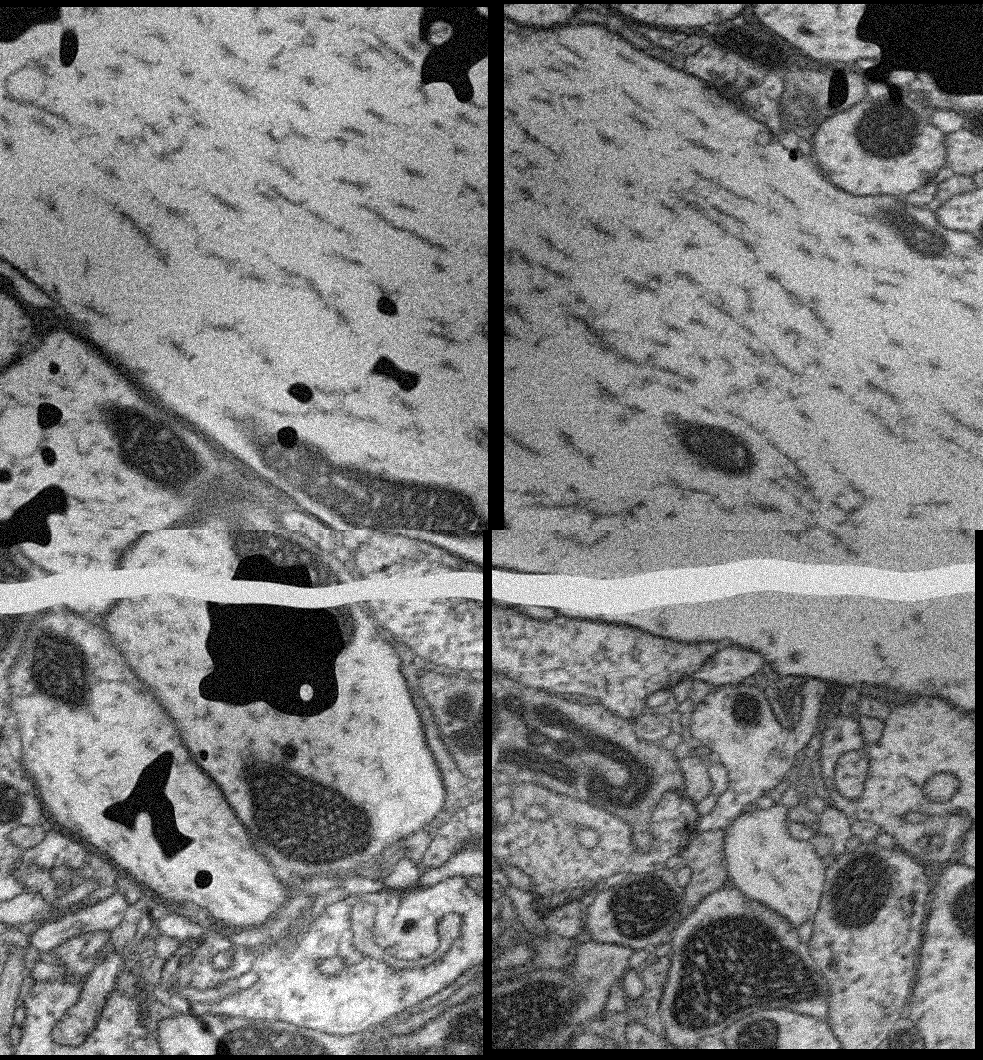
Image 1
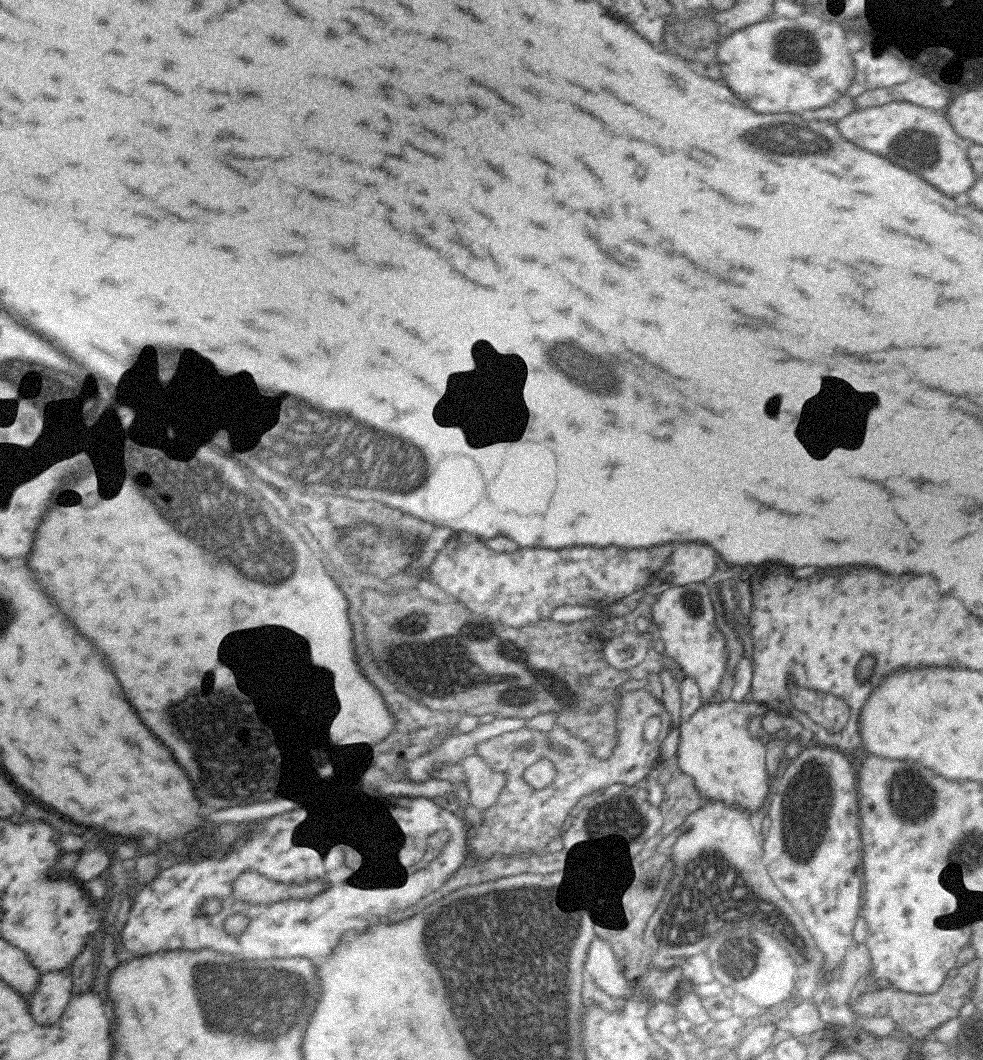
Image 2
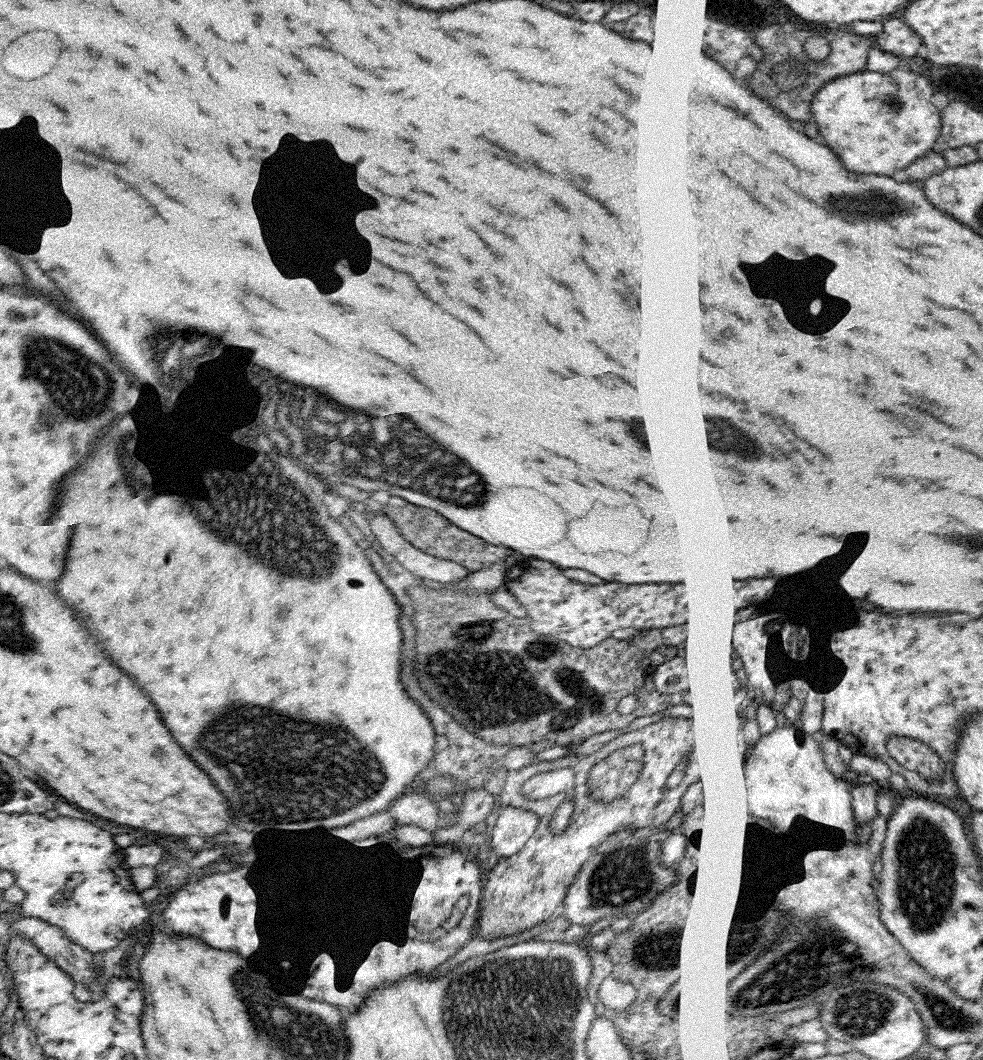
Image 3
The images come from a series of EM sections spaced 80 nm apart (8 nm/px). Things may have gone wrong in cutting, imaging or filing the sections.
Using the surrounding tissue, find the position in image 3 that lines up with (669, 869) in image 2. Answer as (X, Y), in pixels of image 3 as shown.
(751, 929)

